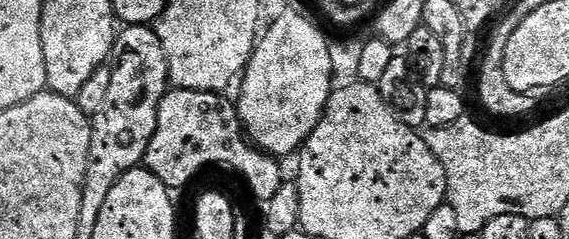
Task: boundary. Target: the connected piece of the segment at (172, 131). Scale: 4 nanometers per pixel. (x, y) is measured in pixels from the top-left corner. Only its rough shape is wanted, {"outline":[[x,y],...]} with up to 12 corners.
{"outline":[[180,88],[160,102],[145,167],[167,188],[227,164],[256,199],[281,163],[251,143],[237,103]]}

